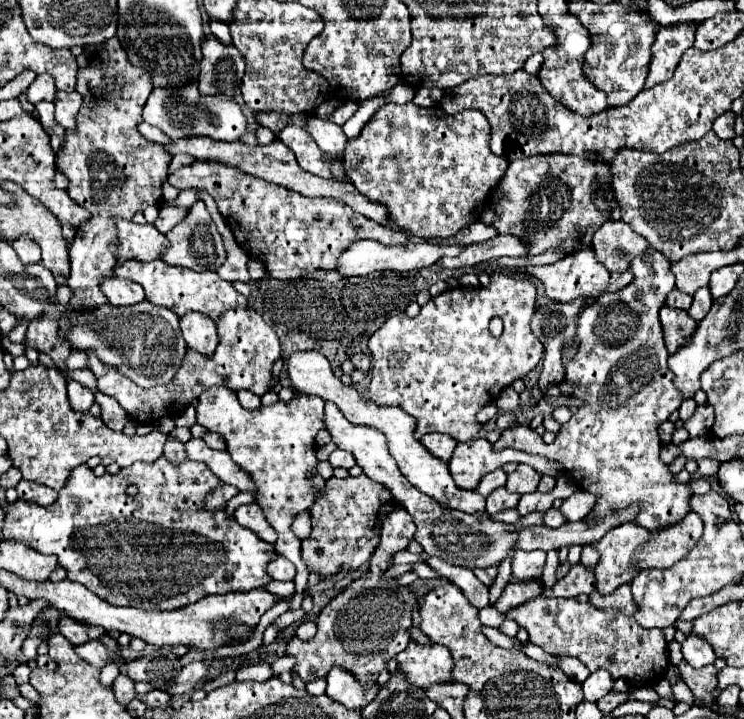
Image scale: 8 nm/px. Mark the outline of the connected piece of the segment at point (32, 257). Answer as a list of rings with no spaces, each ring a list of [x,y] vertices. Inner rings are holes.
[[[19,237],[11,245],[13,245],[13,249],[15,249],[15,253],[17,253],[17,257],[21,259],[23,265],[33,265],[33,263],[41,261],[41,251],[39,251],[39,247],[35,245],[33,239]]]

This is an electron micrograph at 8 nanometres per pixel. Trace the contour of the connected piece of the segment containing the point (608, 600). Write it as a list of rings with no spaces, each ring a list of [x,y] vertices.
[[[629,583],[617,587],[611,595],[605,595],[605,597],[601,593],[597,593],[597,591],[593,591],[589,595],[589,601],[597,609],[617,609],[617,611],[621,611],[625,615],[633,615],[633,609],[637,609],[637,603],[633,601]]]

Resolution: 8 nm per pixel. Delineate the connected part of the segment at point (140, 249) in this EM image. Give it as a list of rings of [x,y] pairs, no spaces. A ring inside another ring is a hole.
[[[115,217],[117,227],[117,263],[125,263],[129,259],[137,261],[153,261],[159,259],[161,249],[165,247],[167,239],[163,233],[159,233],[153,225],[137,225],[133,221],[125,221],[121,217]]]

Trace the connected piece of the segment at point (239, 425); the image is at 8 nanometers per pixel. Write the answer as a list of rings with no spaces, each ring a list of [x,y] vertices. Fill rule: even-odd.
[[[211,387],[199,395],[197,423],[207,431],[219,433],[233,461],[247,471],[257,485],[257,503],[265,511],[267,521],[277,531],[275,549],[297,567],[295,587],[299,593],[307,587],[309,569],[301,557],[301,539],[293,535],[293,517],[307,511],[325,489],[325,479],[317,473],[315,435],[325,427],[321,397],[295,395],[291,403],[277,401],[271,407],[259,407],[255,411],[243,409],[237,395],[227,387]]]

